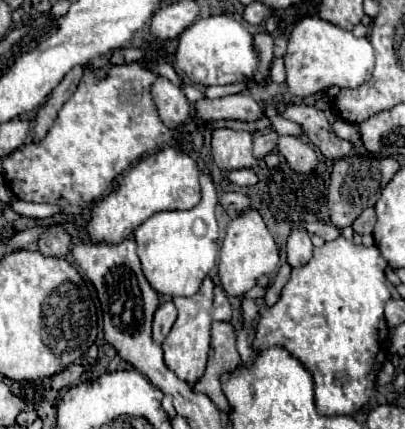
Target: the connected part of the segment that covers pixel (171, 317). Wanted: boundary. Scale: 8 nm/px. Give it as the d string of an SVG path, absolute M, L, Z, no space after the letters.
M173 301L161 303L159 309L155 311L155 321L153 321L153 339L155 343L163 343L163 339L167 337L167 333L171 331L173 323L177 319L177 307L173 305Z

